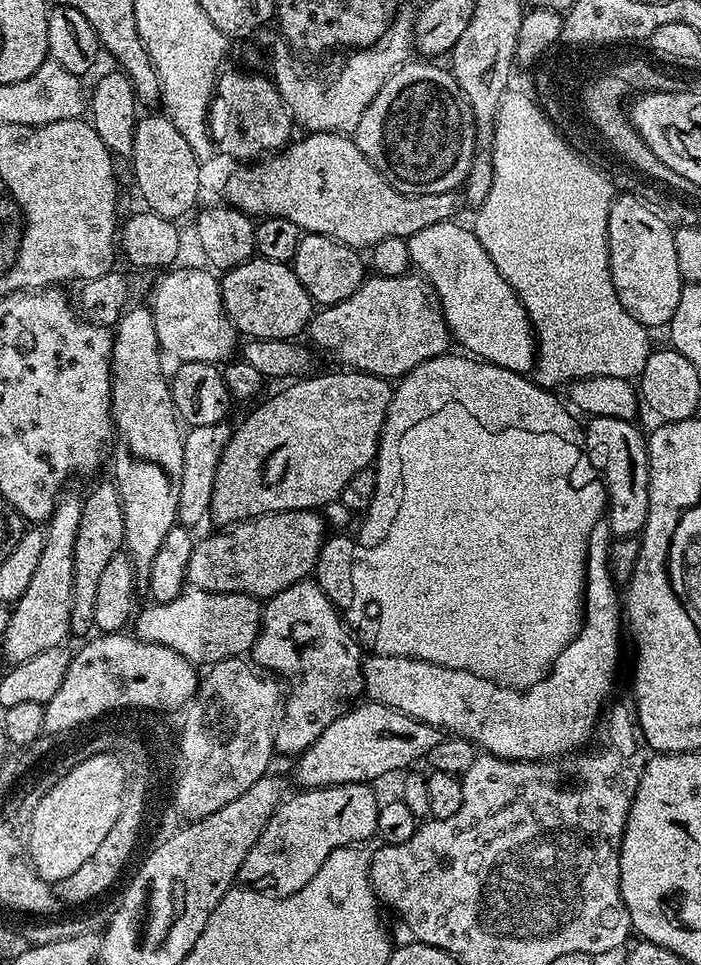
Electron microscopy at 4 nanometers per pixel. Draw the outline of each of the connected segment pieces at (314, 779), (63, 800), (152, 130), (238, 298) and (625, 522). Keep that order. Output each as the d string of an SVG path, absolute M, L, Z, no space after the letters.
M363 702L363 703L364 704L357 703L355 706L349 707L348 711L343 712L342 715L340 715L337 718L337 720L335 720L334 722L330 722L330 726L326 726L326 730L322 730L322 734L318 734L318 738L316 739L316 741L314 743L312 743L312 745L310 745L310 747L308 747L308 749L306 749L305 752L301 752L301 753L299 753L299 755L297 755L295 757L294 763L296 763L296 780L298 783L300 783L299 787L301 789L307 790L309 788L333 788L334 786L338 786L339 784L367 784L369 782L377 782L376 780L382 779L383 776L390 775L391 772L400 772L401 771L400 773L403 773L405 770L408 770L408 769L403 770L403 768L408 768L411 766L411 764L418 763L419 760L421 763L421 761L423 761L426 757L428 757L428 755L430 754L430 750L434 750L434 746L438 746L438 742L442 738L441 729L435 728L434 726L430 726L429 724L427 724L426 722L422 722L421 720L416 720L413 718L413 716L408 716L405 714L405 712L399 712L398 709L396 709L396 708L390 708L390 707L388 707L387 704L377 704L375 702Z
M111 752L86 758L68 770L56 785L34 806L27 833L27 857L41 879L54 886L62 878L70 878L99 844L110 834L110 826L118 820L124 793L123 768Z
M141 115L137 119L130 163L136 188L140 191L141 198L148 203L145 204L147 211L159 216L177 218L176 216L186 215L188 211L191 213L197 207L202 166L195 160L189 143L179 133L178 127L166 115Z
M253 258L219 277L226 314L237 333L254 340L291 340L307 329L314 315L314 301L298 282L296 271L282 262Z
M593 416L587 421L583 447L591 467L602 477L607 496L606 524L612 527L613 537L636 538L643 533L650 506L650 470L648 441L633 421L618 417Z

